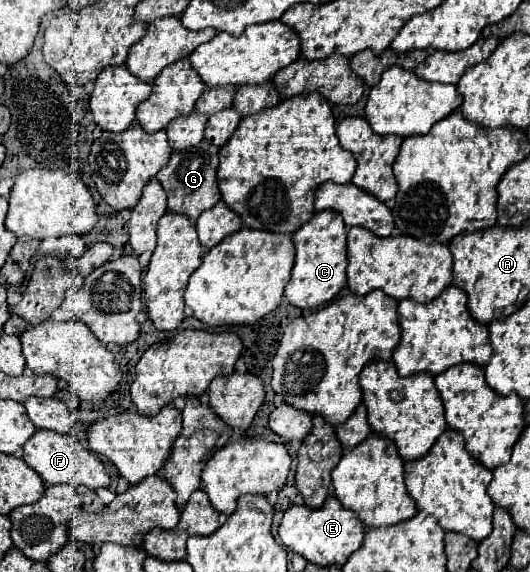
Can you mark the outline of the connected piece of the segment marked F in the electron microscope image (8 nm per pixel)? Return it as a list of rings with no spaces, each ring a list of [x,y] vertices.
[[[37,430],[23,446],[23,460],[27,462],[27,466],[37,470],[39,478],[45,484],[71,484],[75,488],[87,486],[89,490],[109,486],[109,474],[105,472],[103,462],[93,452],[79,446],[79,442],[67,434],[57,434],[51,430]]]

